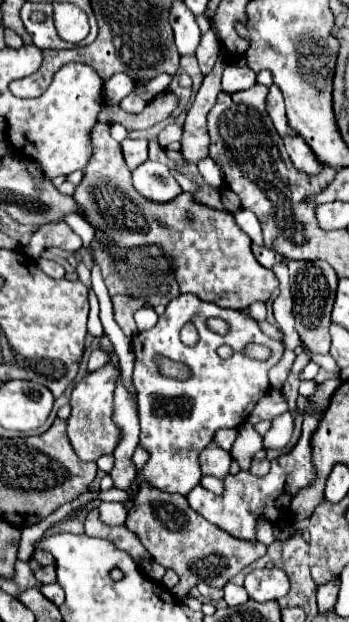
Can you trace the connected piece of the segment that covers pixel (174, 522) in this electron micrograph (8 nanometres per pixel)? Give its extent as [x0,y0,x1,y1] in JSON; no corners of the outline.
[127,483,267,599]

